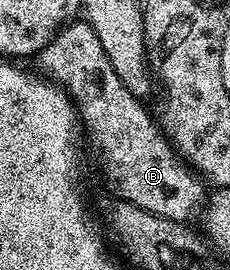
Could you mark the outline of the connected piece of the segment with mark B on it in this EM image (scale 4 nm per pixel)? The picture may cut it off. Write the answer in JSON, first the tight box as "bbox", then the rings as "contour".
{"bbox":[38,18,206,224],"contour":[[[83,18],[73,19],[57,32],[55,38],[38,53],[39,71],[53,84],[64,89],[72,98],[78,113],[79,123],[86,133],[86,140],[92,143],[94,151],[100,155],[100,168],[106,179],[112,183],[117,197],[150,214],[158,214],[162,218],[170,218],[179,224],[188,224],[199,217],[206,203],[205,181],[200,173],[190,167],[184,157],[172,147],[171,140],[164,134],[164,129],[143,108],[141,97],[136,96],[114,74],[114,66],[110,66],[110,58],[106,58],[106,50],[102,50],[102,42],[98,42],[98,34]]]}

